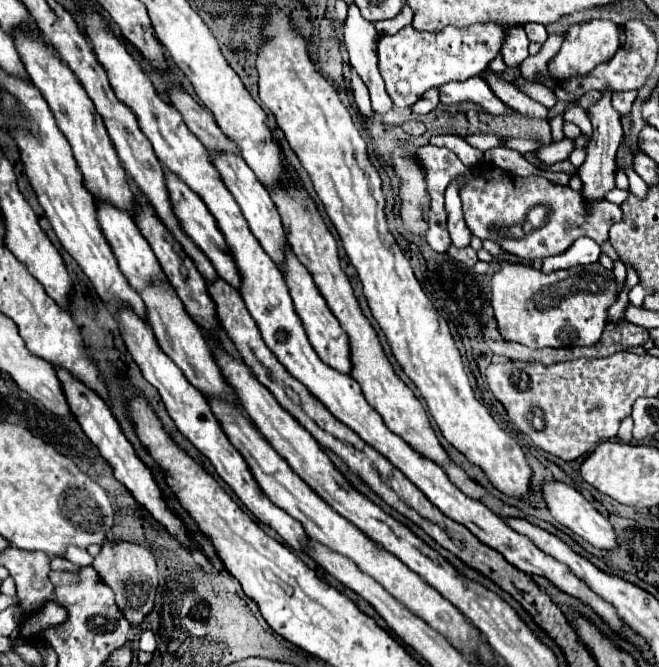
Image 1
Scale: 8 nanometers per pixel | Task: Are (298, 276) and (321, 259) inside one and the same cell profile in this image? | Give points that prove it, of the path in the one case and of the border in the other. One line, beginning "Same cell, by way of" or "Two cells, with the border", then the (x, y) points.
Two cells, with the border (287, 242), (291, 245), (297, 258), (313, 275), (313, 280), (321, 296), (327, 301), (331, 312), (339, 321), (341, 328), (347, 333), (348, 339)

